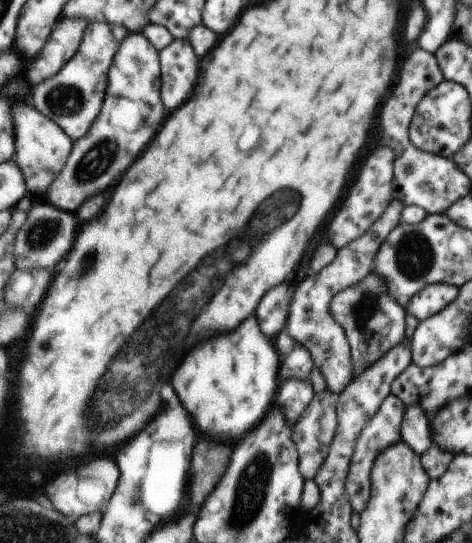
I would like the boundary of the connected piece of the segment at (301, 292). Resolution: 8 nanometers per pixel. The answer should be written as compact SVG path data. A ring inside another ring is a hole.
M393 198L387 205L387 209L383 211L383 215L369 227L369 231L337 250L331 265L304 279L293 293L285 329L293 339L299 341L309 351L315 367L325 377L326 389L331 393L340 394L354 377L347 335L343 327L330 314L330 303L342 289L353 287L355 283L363 281L372 272L375 255L389 232L400 222L404 207L403 203Z

